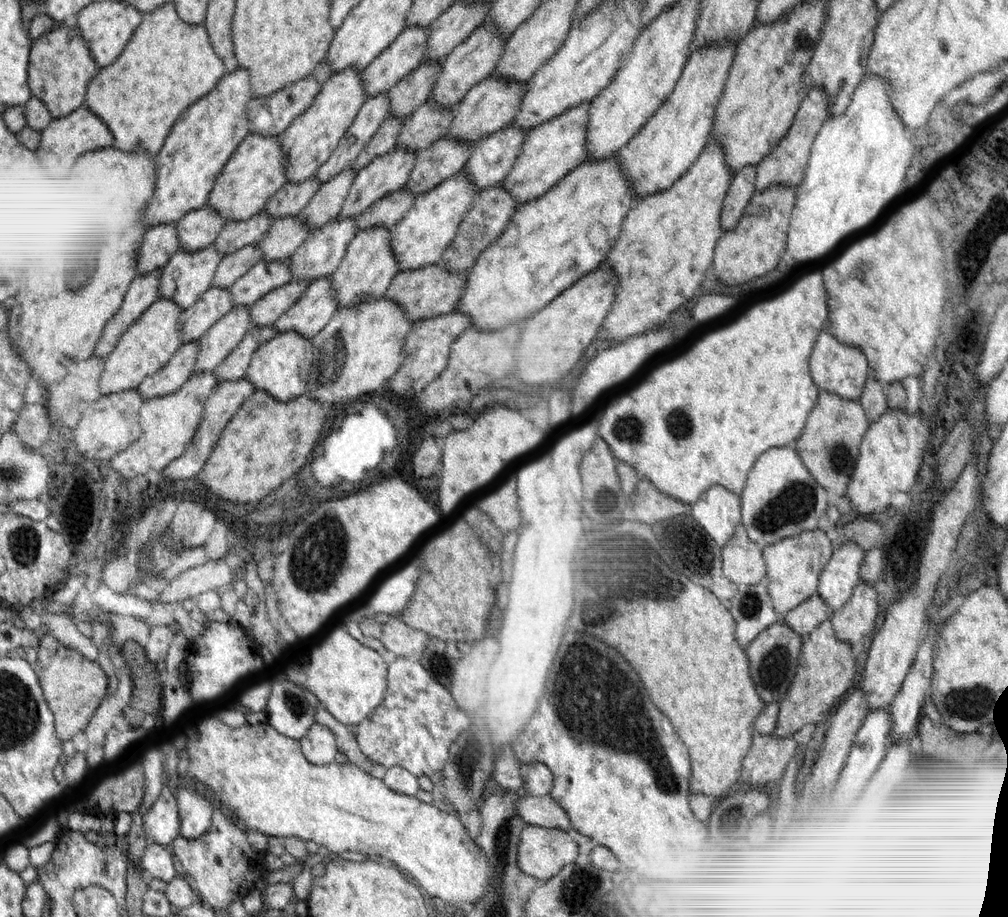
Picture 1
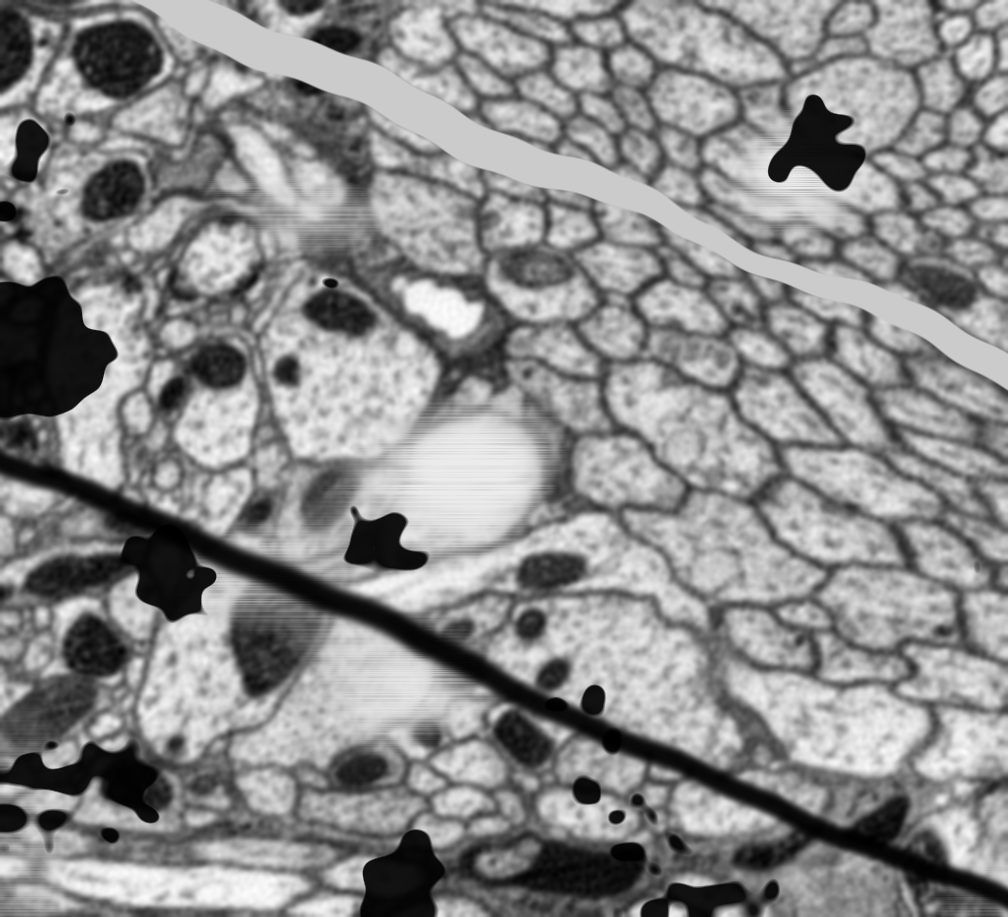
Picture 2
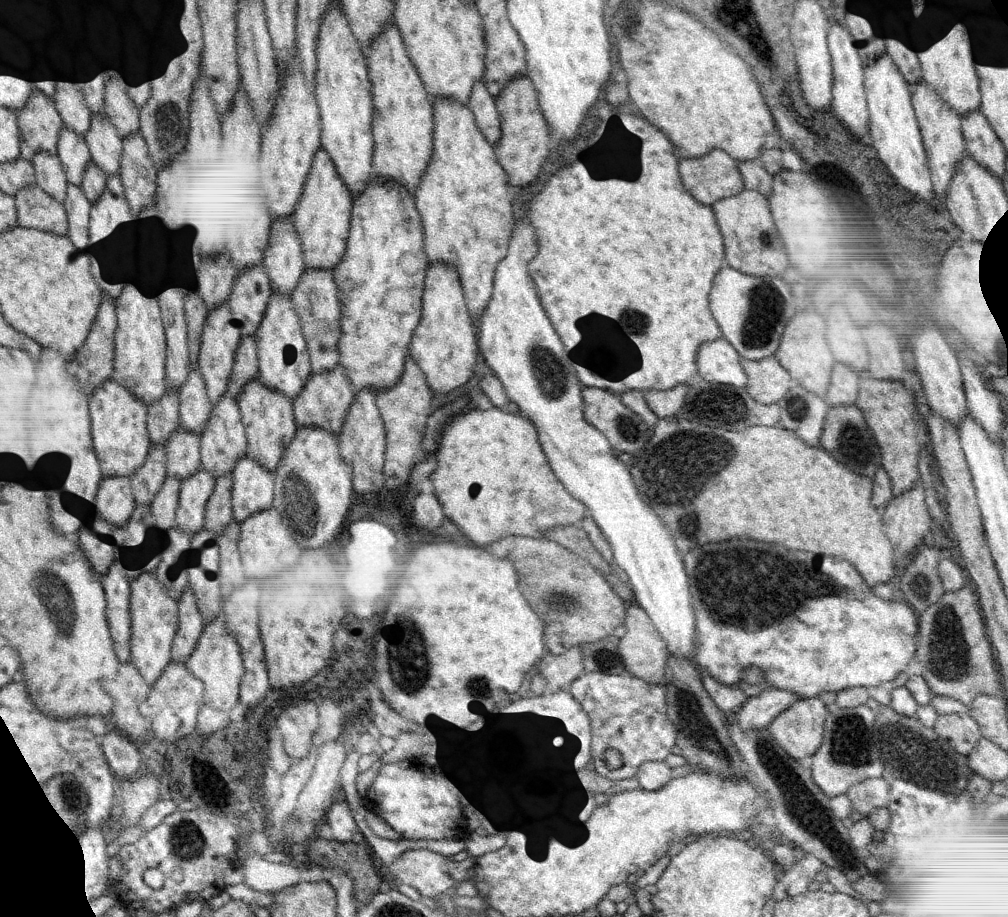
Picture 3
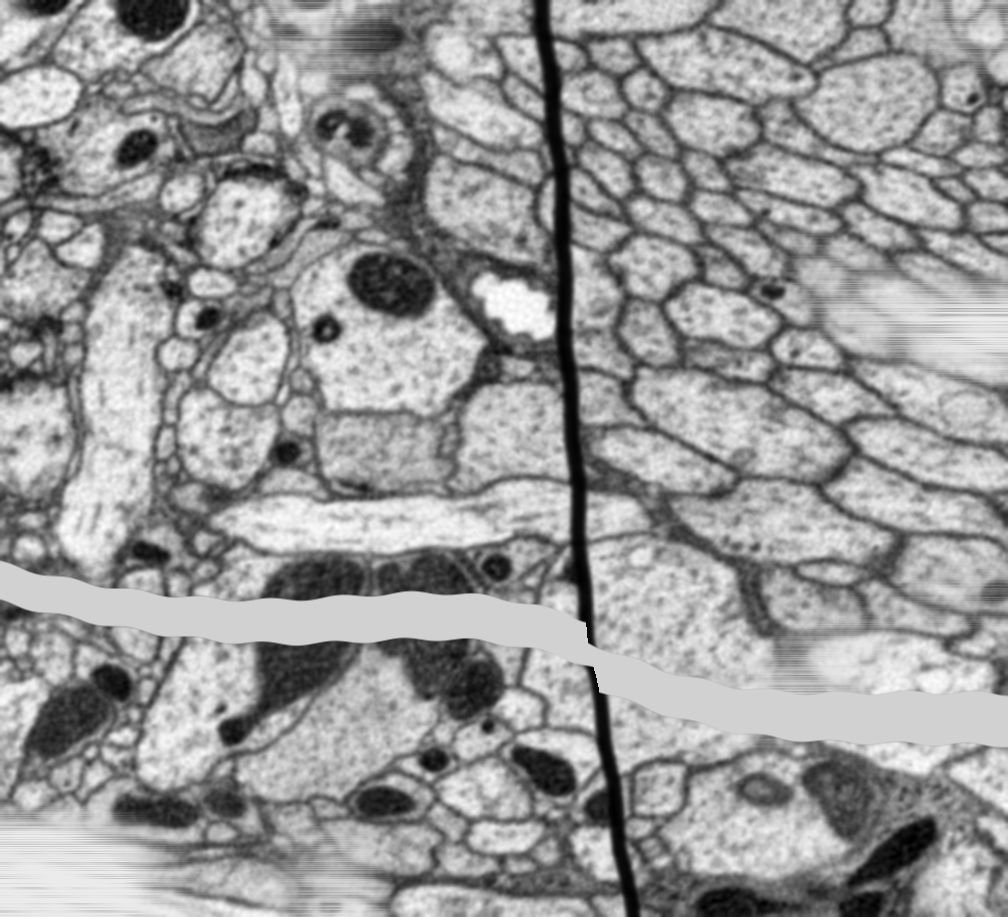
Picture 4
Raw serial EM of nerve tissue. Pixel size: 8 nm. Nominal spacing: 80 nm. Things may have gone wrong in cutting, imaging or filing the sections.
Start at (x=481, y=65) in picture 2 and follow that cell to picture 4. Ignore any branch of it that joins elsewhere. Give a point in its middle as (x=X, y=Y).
(x=526, y=98)

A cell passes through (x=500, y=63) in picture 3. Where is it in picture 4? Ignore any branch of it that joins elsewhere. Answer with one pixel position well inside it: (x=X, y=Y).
(x=887, y=610)

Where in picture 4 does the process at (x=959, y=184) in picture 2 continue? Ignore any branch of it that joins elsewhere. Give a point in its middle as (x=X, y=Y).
(x=990, y=184)

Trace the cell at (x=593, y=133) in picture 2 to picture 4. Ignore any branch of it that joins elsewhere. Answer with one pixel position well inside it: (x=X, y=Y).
(x=616, y=174)

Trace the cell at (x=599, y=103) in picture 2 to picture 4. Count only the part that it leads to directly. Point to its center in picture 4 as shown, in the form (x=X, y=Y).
(x=610, y=134)

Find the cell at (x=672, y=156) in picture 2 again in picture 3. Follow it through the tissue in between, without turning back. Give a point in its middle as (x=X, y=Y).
(x=163, y=417)

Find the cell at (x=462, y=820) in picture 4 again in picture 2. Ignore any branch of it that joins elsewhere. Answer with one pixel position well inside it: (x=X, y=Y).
(x=421, y=780)

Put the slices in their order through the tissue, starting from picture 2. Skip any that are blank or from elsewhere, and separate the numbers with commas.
2, 3, 1, 4

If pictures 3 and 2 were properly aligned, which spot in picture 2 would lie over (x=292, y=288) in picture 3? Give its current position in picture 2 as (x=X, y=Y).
(x=744, y=352)

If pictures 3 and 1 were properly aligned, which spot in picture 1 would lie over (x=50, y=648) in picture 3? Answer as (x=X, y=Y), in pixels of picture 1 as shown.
(x=42, y=304)

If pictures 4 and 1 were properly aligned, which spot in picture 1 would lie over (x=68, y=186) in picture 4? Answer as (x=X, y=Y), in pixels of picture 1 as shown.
(x=126, y=795)

